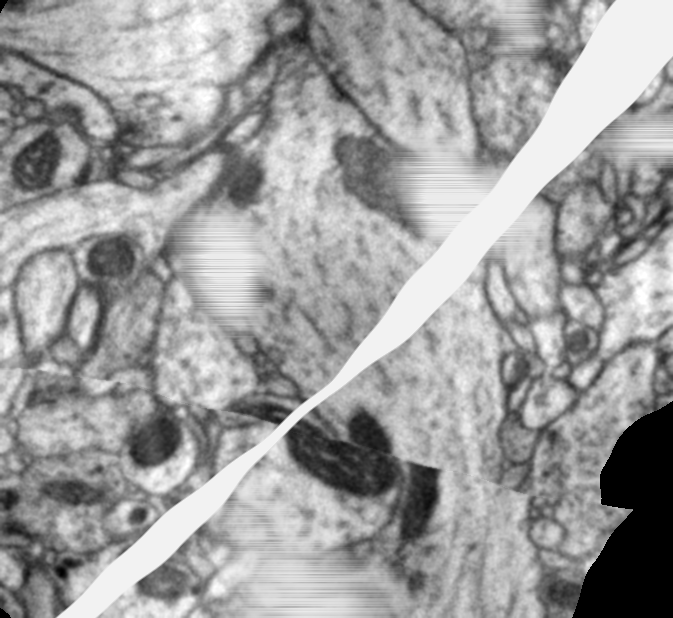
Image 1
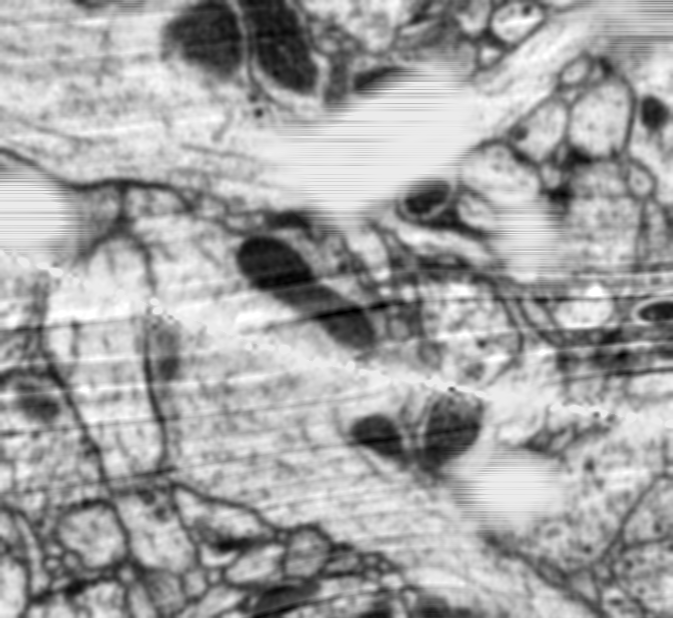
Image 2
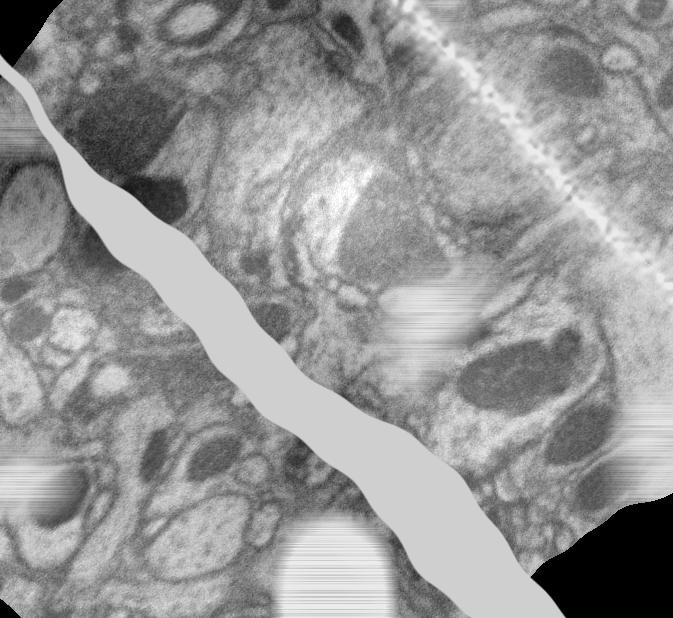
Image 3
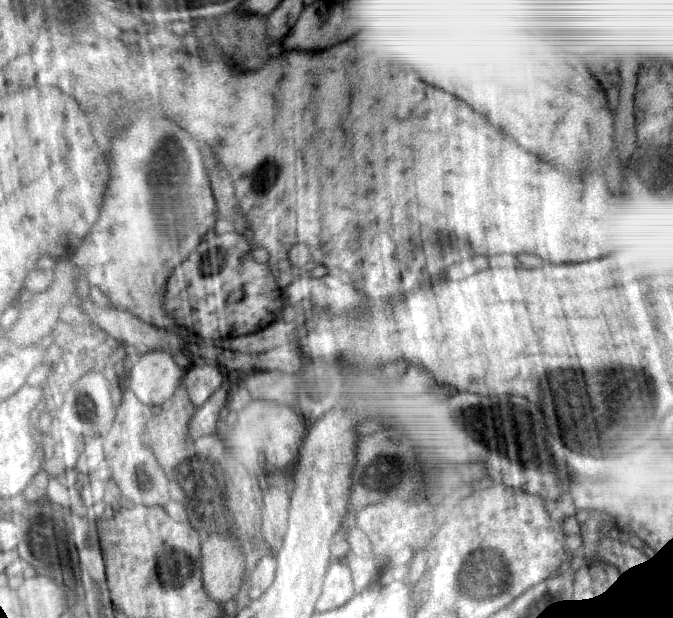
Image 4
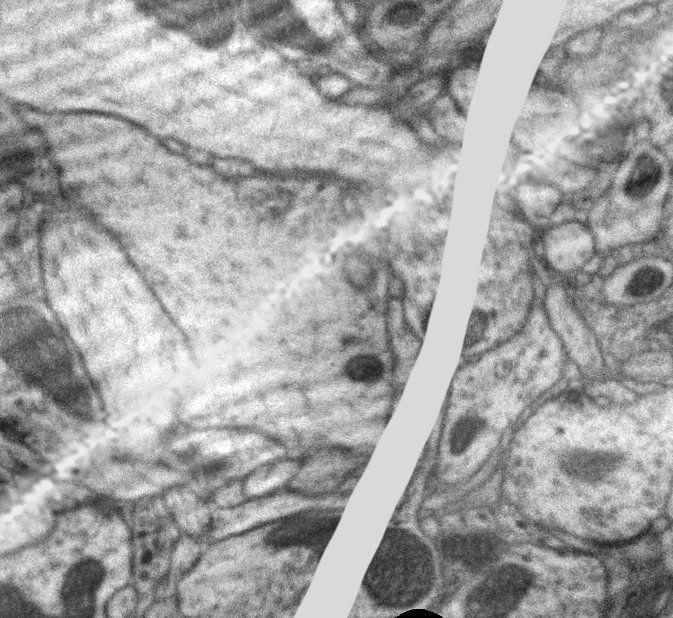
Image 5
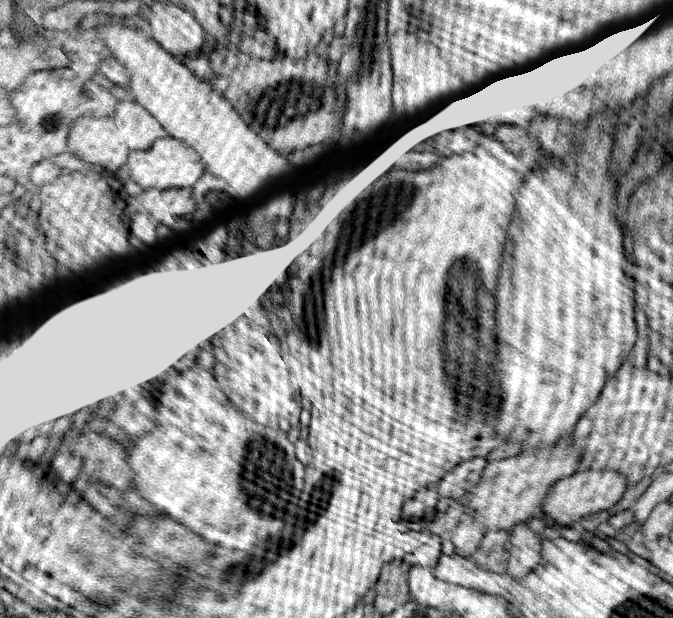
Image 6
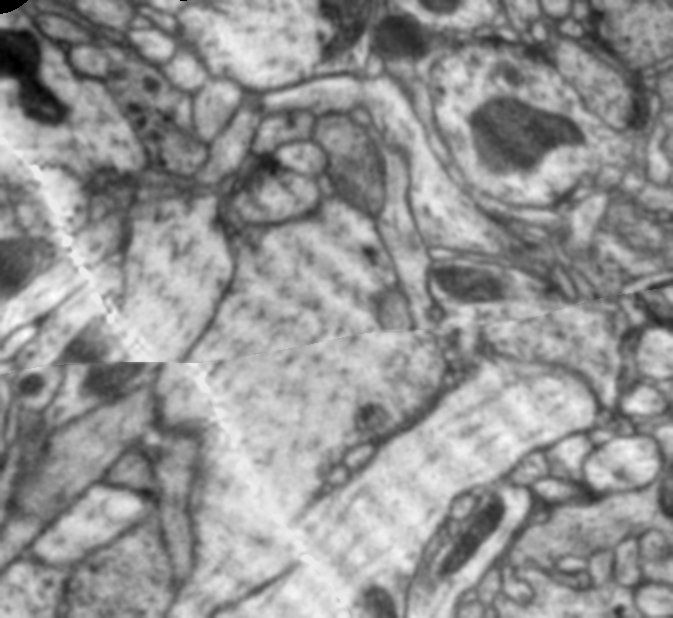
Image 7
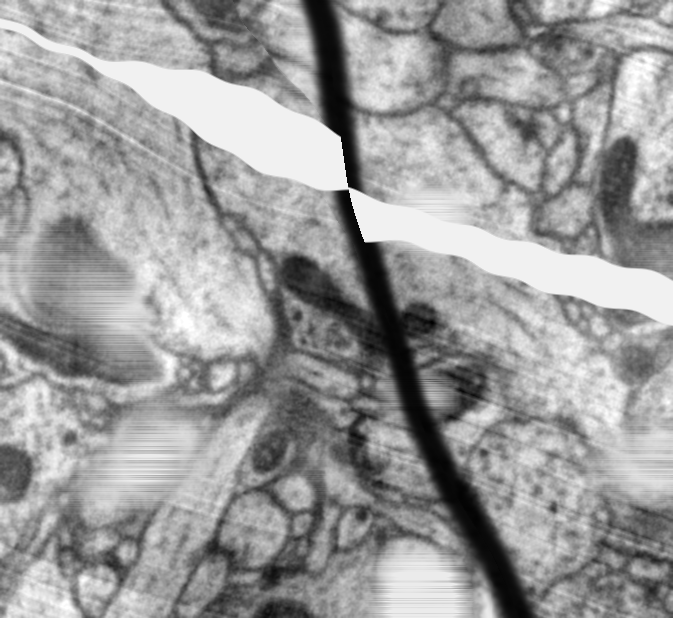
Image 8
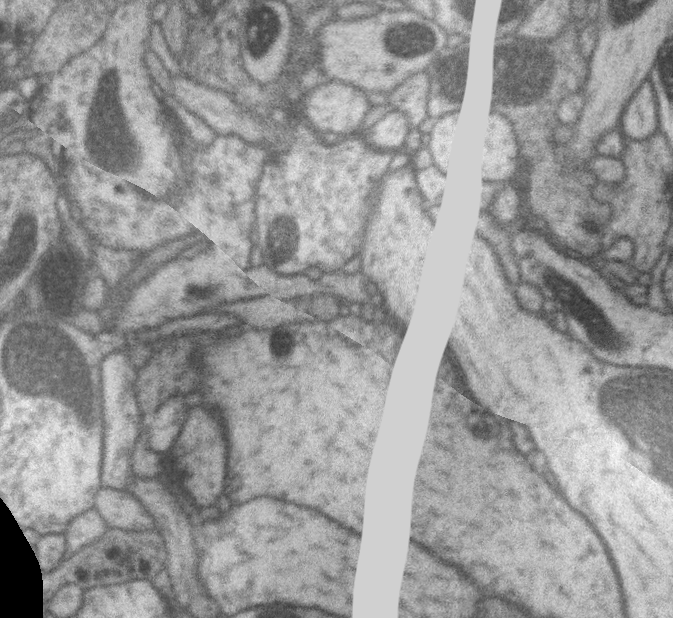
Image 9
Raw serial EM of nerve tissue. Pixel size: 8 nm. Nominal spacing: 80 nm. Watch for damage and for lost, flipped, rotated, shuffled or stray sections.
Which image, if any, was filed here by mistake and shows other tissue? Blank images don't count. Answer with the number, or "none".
3

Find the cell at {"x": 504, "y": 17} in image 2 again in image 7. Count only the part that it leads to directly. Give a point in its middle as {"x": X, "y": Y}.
{"x": 655, "y": 600}

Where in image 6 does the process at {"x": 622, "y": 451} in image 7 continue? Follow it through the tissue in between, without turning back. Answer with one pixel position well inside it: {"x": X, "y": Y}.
{"x": 171, "y": 164}

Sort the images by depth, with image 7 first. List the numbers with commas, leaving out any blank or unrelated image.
7, 9, 5, 4, 8, 2, 6, 1

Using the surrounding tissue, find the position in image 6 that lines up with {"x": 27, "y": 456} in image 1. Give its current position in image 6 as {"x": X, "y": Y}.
{"x": 35, "y": 193}

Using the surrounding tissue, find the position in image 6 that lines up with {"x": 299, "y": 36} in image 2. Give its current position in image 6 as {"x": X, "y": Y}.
{"x": 350, "y": 40}

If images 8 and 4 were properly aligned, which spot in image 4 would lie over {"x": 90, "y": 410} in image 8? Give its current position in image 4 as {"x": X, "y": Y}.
{"x": 475, "y": 480}

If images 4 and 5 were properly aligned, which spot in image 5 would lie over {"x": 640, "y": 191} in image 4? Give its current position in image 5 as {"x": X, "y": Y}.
{"x": 40, "y": 150}

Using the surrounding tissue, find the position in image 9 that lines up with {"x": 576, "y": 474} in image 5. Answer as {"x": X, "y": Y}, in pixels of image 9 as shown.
{"x": 98, "y": 141}

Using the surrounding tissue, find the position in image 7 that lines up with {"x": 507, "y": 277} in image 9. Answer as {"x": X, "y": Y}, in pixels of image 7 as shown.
{"x": 480, "y": 485}

